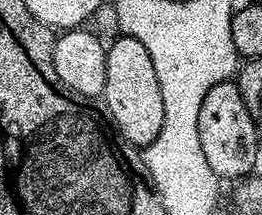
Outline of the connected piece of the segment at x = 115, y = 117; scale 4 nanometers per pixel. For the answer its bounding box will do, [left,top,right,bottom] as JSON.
[101,36,165,148]

